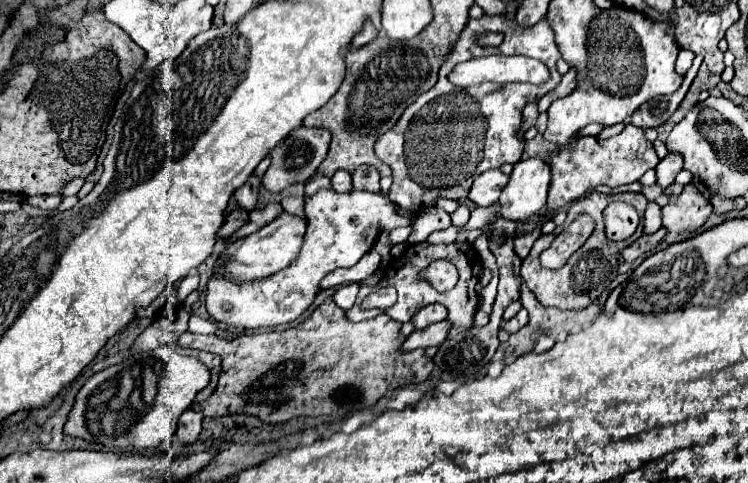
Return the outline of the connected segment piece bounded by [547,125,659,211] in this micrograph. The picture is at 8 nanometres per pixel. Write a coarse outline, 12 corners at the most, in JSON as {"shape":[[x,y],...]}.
{"shape":[[643,129],[579,137],[551,157],[549,209],[655,169]]}

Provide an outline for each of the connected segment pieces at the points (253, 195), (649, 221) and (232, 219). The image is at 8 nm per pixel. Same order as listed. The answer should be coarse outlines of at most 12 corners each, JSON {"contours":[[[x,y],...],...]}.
{"contours":[[[251,179],[235,191],[239,209],[255,209],[261,179]],[[649,203],[643,233],[655,233],[661,227],[661,207]],[[235,209],[227,215],[219,231],[221,239],[229,239],[249,221],[249,215]]]}

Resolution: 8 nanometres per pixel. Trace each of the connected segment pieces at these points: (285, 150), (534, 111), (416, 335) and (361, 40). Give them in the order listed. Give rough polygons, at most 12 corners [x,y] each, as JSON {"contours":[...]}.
{"contours":[[[299,127],[271,151],[263,187],[305,183],[325,159],[327,129]],[[527,103],[522,113],[518,137],[526,141],[524,133],[535,125],[539,115],[537,103]],[[439,321],[413,331],[403,351],[441,345],[451,323]],[[367,21],[365,29],[351,41],[353,47],[371,43],[377,29]]]}

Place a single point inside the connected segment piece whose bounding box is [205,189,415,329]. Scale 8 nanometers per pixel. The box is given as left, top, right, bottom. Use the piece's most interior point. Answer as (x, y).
(340, 228)

